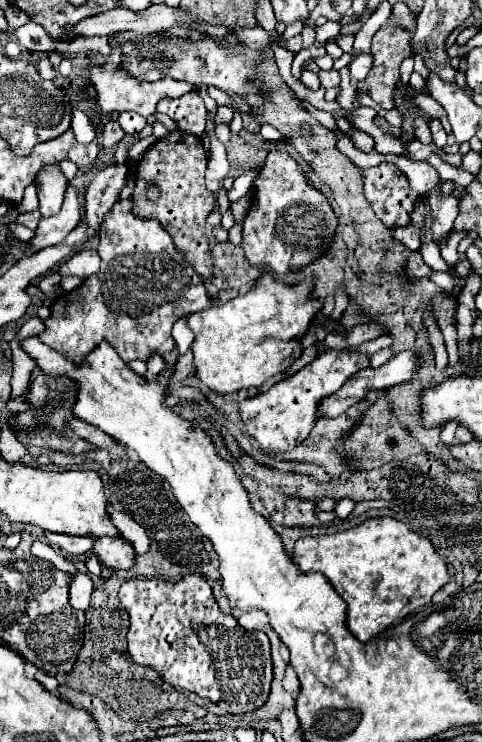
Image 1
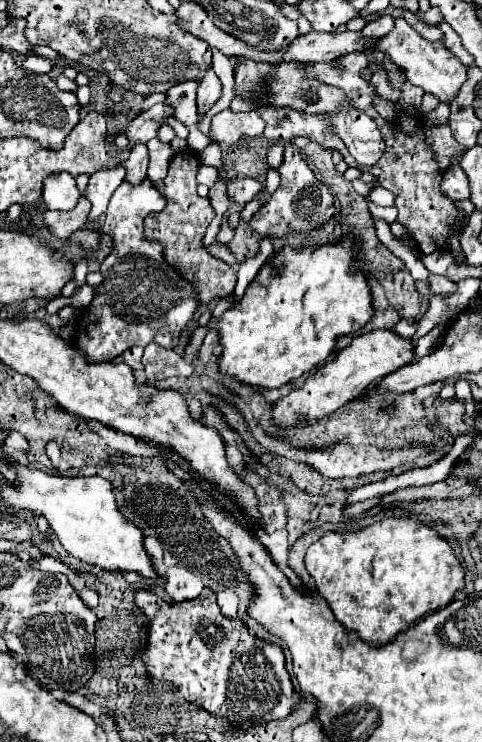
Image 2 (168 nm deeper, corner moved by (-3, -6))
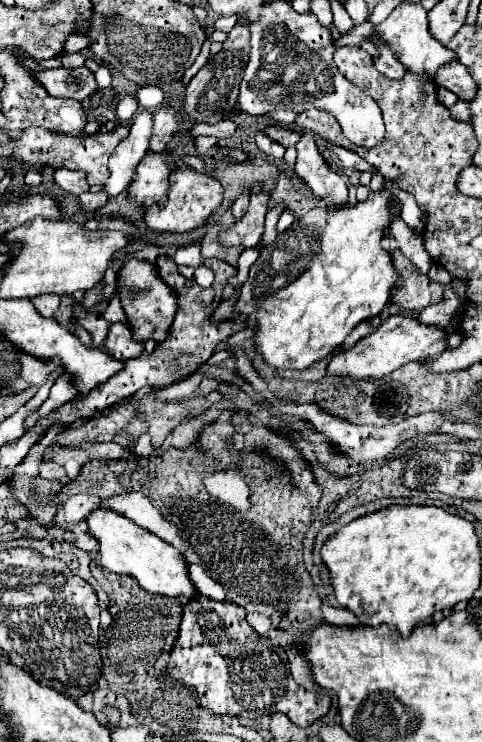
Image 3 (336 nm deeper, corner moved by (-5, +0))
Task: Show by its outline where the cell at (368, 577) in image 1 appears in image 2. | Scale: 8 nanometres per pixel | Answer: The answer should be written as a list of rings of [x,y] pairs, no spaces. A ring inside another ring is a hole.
[[[388,517],[370,527],[350,533],[326,533],[306,551],[306,569],[316,583],[316,591],[328,599],[336,619],[356,631],[370,645],[386,645],[400,631],[418,619],[446,607],[458,589],[464,587],[464,569],[454,557],[452,547],[424,523],[406,517]]]

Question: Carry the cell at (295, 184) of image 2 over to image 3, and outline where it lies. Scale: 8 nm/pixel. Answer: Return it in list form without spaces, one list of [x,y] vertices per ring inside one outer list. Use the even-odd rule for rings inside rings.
[[[304,133],[296,143],[298,159],[296,159],[296,175],[306,183],[306,187],[320,199],[330,201],[332,205],[346,203],[348,185],[344,179],[330,169],[324,157],[318,151],[314,133]]]

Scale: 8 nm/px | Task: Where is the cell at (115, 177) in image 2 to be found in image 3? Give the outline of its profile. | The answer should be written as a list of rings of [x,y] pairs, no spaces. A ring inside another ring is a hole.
[[[140,111],[134,117],[134,123],[130,127],[128,139],[124,139],[112,153],[110,157],[110,179],[104,185],[104,191],[108,191],[110,197],[120,195],[128,185],[132,183],[136,175],[136,167],[144,153],[148,151],[148,143],[152,139],[152,125],[154,125],[154,115],[150,111]]]

